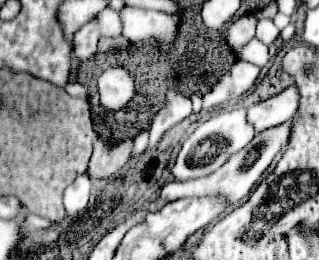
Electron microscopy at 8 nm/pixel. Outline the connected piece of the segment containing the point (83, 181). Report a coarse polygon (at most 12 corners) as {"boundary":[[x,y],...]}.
{"boundary":[[79,175],[63,195],[69,217],[87,209],[91,177]]}

